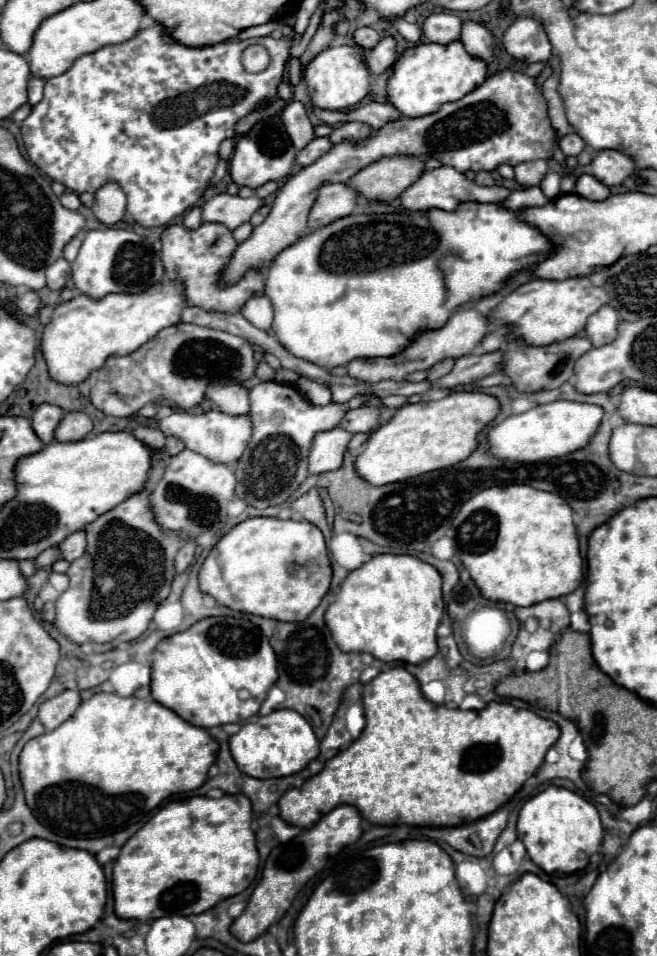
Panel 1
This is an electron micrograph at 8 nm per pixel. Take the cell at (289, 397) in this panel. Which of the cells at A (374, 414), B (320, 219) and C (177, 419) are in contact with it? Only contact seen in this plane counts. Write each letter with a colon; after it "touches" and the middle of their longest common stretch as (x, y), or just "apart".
A: touches (342, 417)
B: apart
C: touches (248, 441)

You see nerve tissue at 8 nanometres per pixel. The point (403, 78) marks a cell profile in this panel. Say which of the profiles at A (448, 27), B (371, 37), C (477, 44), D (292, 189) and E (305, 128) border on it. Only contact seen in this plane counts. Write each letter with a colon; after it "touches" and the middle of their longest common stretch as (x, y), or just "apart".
A: touches (440, 43)
B: apart
C: touches (472, 55)
D: touches (445, 102)
E: apart

